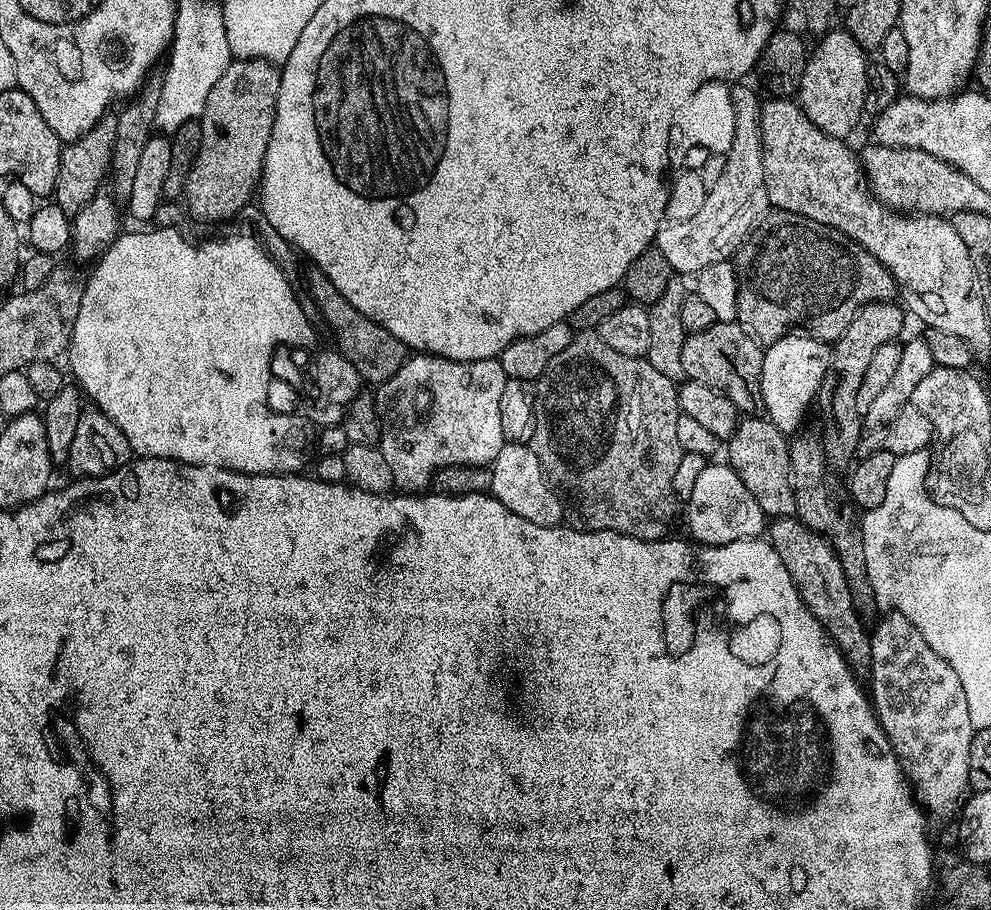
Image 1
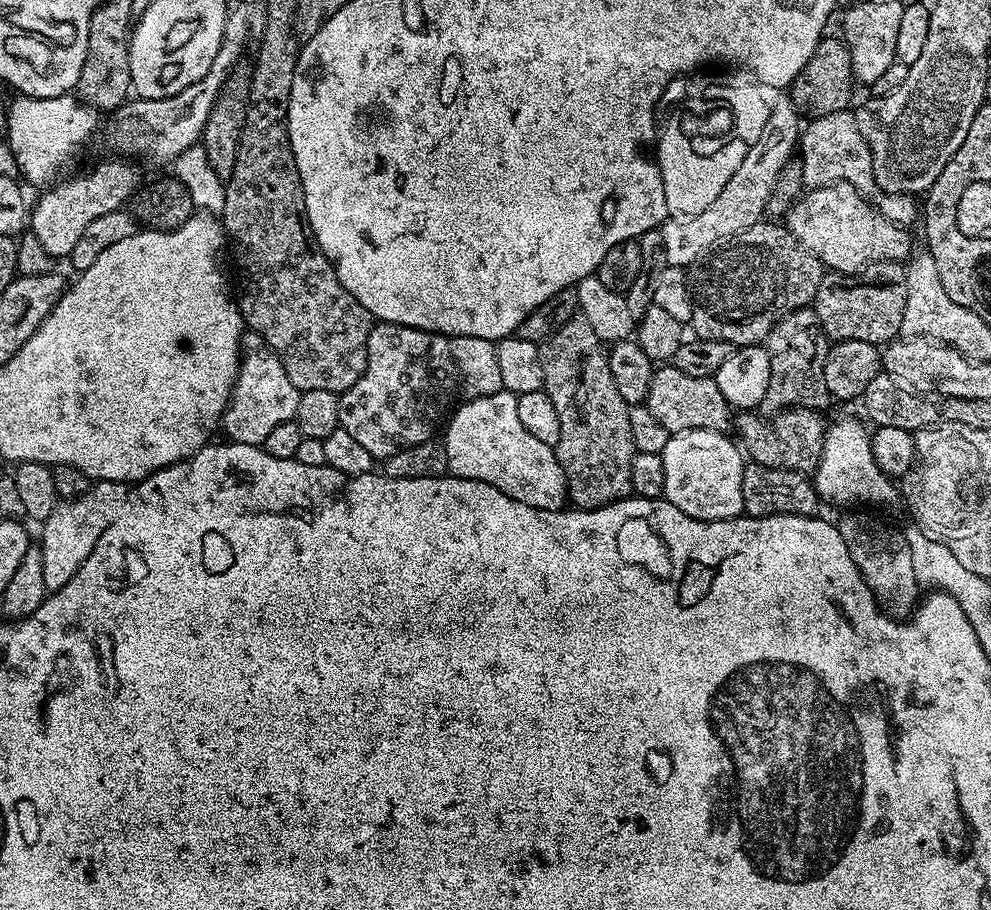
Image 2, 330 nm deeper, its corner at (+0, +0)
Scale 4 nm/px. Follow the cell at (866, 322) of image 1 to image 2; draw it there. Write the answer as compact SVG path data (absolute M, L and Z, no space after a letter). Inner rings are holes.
M881 262L869 264L855 274L829 271L824 275L816 291L814 310L829 341L853 340L884 346L901 335L908 286L903 279L896 280L888 268Z

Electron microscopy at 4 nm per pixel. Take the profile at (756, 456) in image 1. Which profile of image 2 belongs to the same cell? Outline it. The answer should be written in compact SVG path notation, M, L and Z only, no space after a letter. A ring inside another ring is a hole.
M660 366L653 371L646 407L670 434L691 428L727 433L734 424L734 409L722 398L722 390L718 390L712 376L691 377L673 366Z

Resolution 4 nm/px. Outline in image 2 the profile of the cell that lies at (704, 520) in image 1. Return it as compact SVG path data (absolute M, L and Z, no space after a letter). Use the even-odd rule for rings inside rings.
M691 428L685 432L671 433L663 452L660 453L662 470L666 470L663 499L678 506L678 510L682 510L682 514L695 520L732 520L741 515L744 512L742 478L746 460L737 441L732 438L727 440L728 438L723 432L711 432L705 428Z

